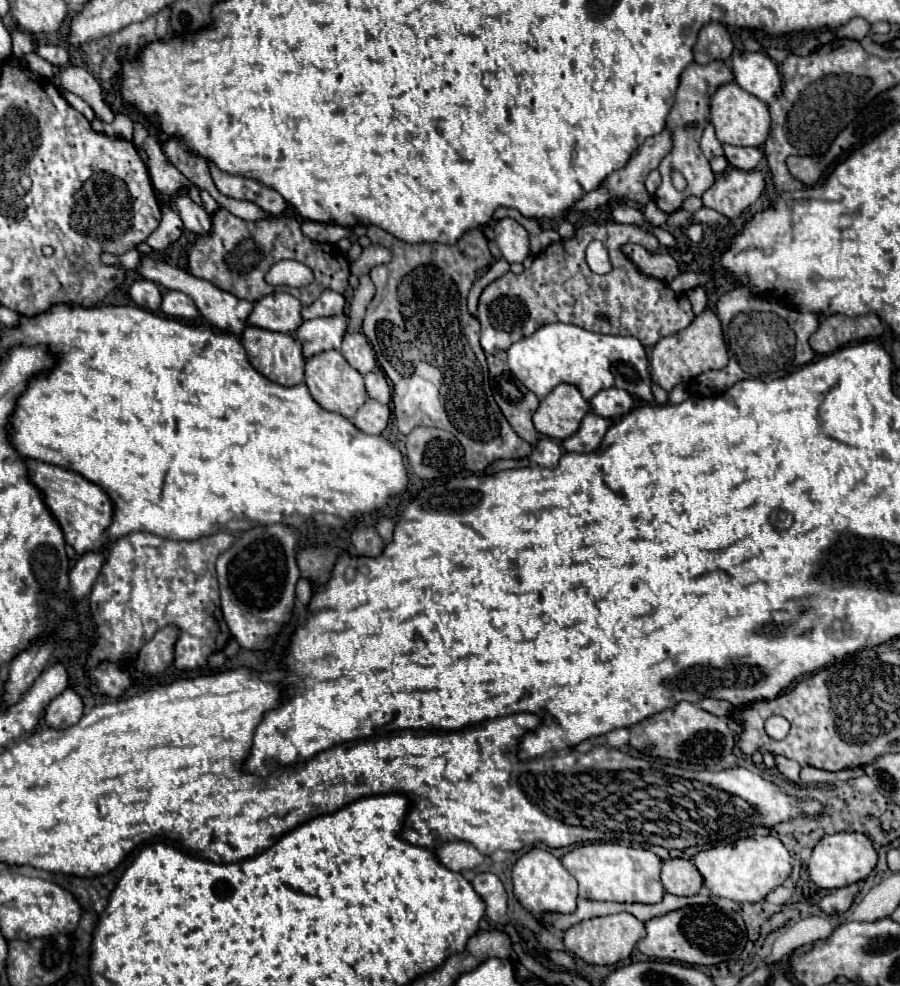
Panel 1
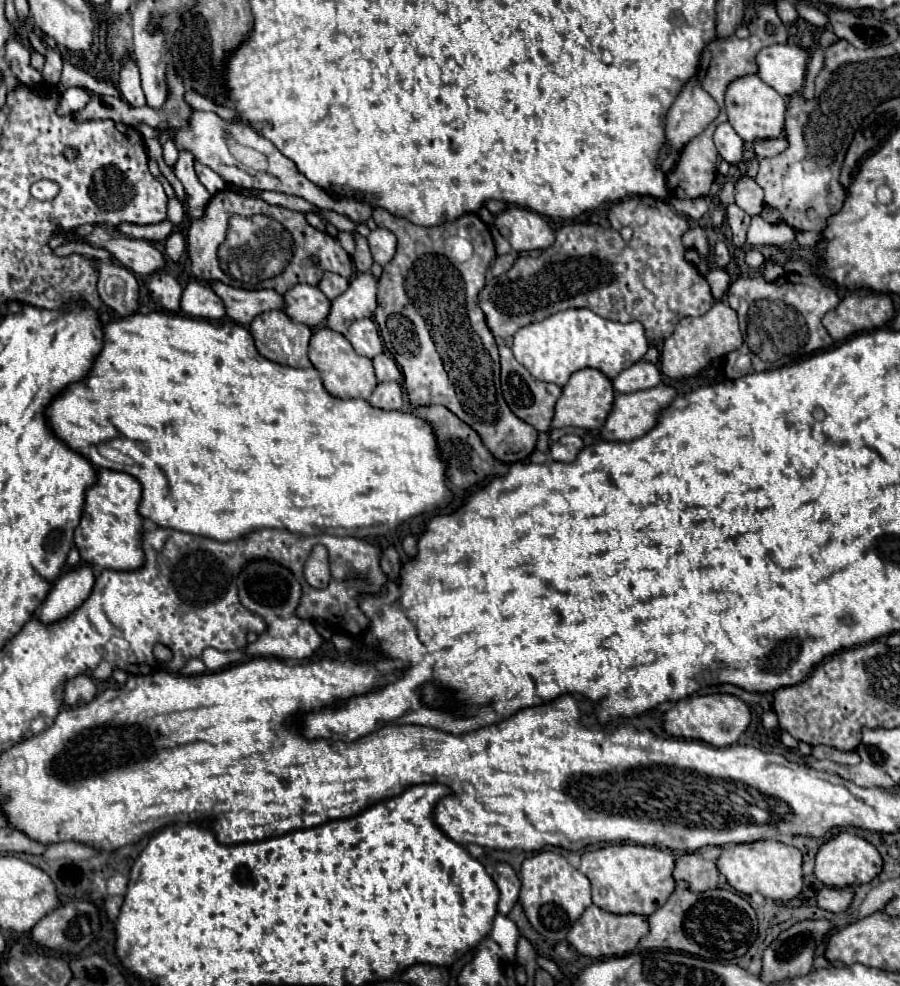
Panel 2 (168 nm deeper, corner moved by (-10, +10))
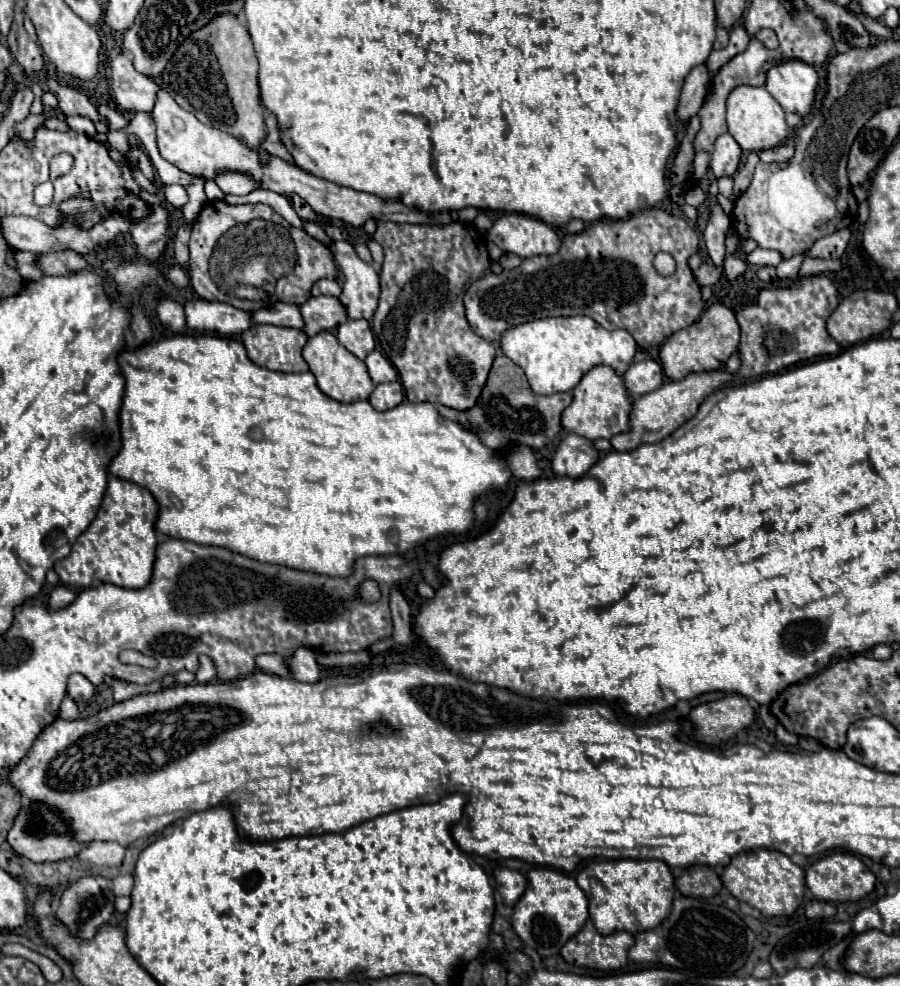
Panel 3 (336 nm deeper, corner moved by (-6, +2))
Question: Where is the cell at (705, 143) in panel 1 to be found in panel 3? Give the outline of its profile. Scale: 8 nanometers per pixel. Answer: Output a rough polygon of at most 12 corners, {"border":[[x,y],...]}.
{"border":[[728,132],[710,156],[716,178],[734,176],[742,150]]}

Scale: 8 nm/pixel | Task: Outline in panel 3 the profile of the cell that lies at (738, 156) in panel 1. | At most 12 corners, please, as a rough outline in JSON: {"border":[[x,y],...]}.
{"border":[[792,144],[758,152],[762,162],[784,162],[794,156]]}

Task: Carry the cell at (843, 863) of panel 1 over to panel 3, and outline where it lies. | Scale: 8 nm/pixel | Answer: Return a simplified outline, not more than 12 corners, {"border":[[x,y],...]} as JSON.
{"border":[[854,854],[824,856],[806,870],[818,900],[860,900],[876,876]]}

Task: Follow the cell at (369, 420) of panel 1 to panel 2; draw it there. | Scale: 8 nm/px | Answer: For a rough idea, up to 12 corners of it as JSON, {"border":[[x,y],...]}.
{"border":[[380,382],[368,402],[382,410],[404,406],[398,382]]}

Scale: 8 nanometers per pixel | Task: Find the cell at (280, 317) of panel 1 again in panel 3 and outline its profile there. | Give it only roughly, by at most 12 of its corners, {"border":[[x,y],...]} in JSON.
{"border":[[316,296],[300,306],[304,332],[316,336],[346,322],[338,298]]}

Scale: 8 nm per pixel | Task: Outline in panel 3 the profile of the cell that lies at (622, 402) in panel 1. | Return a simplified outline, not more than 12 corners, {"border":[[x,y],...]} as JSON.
{"border":[[654,360],[634,362],[624,374],[632,398],[662,384],[662,366]]}

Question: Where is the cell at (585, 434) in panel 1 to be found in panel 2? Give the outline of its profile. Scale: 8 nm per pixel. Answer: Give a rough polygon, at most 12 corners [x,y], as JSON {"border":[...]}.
{"border":[[676,388],[616,394],[600,436],[634,440],[656,424]]}

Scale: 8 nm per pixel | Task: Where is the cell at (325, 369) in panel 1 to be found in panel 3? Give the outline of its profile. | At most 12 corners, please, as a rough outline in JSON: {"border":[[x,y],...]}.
{"border":[[332,332],[308,338],[302,356],[318,388],[366,400],[374,384]]}

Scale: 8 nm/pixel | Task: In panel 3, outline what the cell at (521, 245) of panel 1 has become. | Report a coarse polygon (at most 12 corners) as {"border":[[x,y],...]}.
{"border":[[502,214],[488,238],[520,258],[554,254],[558,234],[536,218]]}

